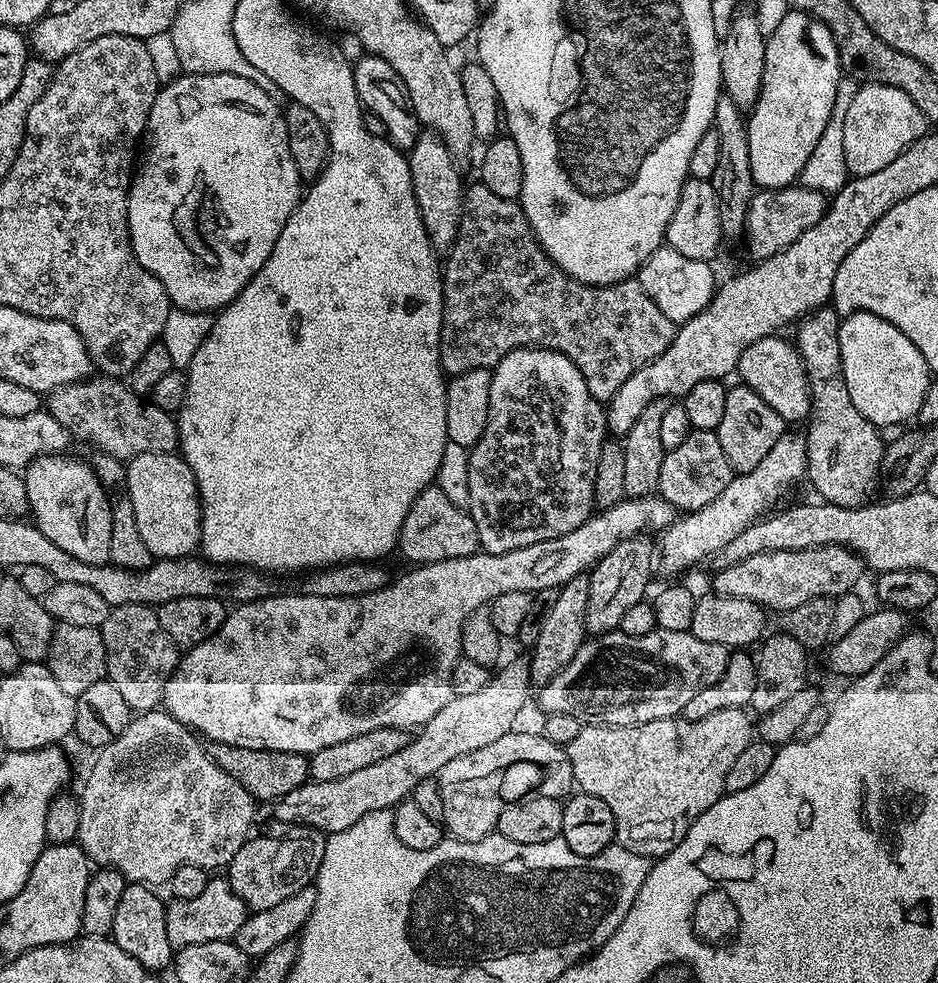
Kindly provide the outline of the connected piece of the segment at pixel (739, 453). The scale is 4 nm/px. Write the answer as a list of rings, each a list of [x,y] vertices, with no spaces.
[[[733,383],[726,394],[726,410],[722,414],[722,422],[714,429],[718,442],[722,442],[722,450],[726,453],[726,462],[730,462],[733,473],[739,474],[754,470],[771,448],[782,438],[786,431],[786,422],[754,390],[742,383]]]

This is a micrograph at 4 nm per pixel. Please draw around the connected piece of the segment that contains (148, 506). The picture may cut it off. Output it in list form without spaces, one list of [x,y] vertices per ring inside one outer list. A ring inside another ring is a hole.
[[[176,452],[138,454],[127,461],[126,467],[134,519],[152,557],[161,560],[191,557],[200,547],[200,495],[192,467]]]

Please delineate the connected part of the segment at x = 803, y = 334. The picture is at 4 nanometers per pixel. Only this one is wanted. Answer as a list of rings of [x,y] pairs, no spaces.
[[[825,306],[808,313],[799,321],[795,329],[797,332],[796,336],[794,335],[794,343],[804,362],[804,369],[808,375],[808,389],[812,399],[812,411],[806,424],[808,427],[808,432],[806,431],[808,442],[806,480],[807,483],[812,483],[812,488],[820,495],[817,497],[821,501],[847,508],[859,508],[861,504],[867,504],[873,499],[872,491],[878,488],[878,481],[881,479],[880,463],[884,457],[886,445],[880,440],[879,427],[864,418],[850,400],[850,393],[843,377],[842,354],[839,353],[840,321],[841,317],[837,316],[836,309]]]

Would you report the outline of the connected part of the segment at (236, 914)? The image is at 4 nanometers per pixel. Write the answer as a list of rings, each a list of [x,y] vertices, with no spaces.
[[[227,878],[209,879],[206,890],[194,898],[175,898],[167,901],[164,913],[166,914],[166,938],[170,938],[170,946],[174,950],[186,946],[198,946],[198,942],[218,942],[232,940],[238,930],[247,922],[250,909],[234,894]]]

